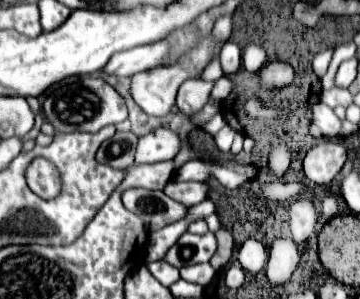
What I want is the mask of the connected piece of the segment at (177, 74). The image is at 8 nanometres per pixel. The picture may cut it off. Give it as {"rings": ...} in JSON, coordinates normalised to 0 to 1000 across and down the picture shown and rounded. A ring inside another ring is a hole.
{"rings":[[[578,120],[567,134],[550,140],[550,154],[517,187],[506,194],[489,221],[450,221],[450,227],[428,227],[428,234],[411,234],[411,241],[389,241],[378,254],[367,254],[367,274],[361,274],[361,314],[372,328],[372,341],[417,388],[461,388],[472,381],[472,368],[489,355],[489,308],[494,308],[494,288],[522,261],[522,254],[539,254],[544,241],[556,241],[594,187],[600,167],[611,167],[617,147],[594,140],[594,120]]]}

